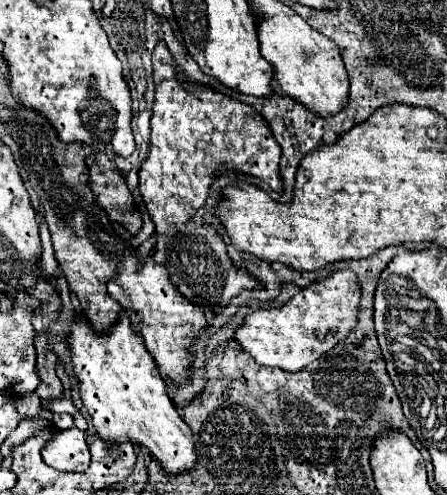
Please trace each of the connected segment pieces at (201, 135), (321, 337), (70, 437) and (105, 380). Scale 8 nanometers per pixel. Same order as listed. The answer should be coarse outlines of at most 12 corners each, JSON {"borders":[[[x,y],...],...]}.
{"borders":[[[159,42],[139,190],[153,260],[197,306],[263,284],[203,226],[227,170],[283,192],[261,114]],[[339,270],[235,338],[257,364],[299,372],[357,326],[361,286]],[[58,431],[43,446],[47,466],[85,472],[89,448],[85,432]],[[127,314],[69,346],[81,400],[107,446],[145,446],[165,476],[197,466]]]}

